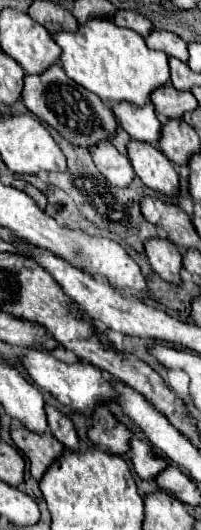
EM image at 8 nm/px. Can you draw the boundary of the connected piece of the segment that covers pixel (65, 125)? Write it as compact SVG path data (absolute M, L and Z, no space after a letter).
M58 64L46 68L42 74L26 74L24 76L24 90L22 90L22 102L26 108L44 120L48 126L56 128L70 144L78 144L84 148L94 146L96 142L110 140L116 132L116 118L112 110L108 110L98 96L92 92L86 92L86 88L74 84Z

